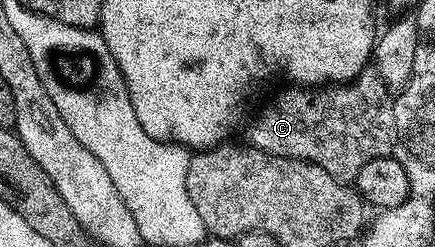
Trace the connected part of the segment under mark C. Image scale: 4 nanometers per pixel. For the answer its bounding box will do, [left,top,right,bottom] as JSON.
[246,66,395,185]

